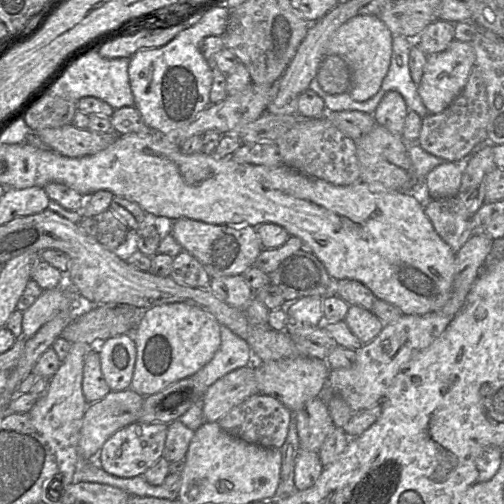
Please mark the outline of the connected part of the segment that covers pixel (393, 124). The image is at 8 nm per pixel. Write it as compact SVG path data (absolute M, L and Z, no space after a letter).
M396 91L387 92L372 114L377 125L394 135L402 136L409 110L402 96Z

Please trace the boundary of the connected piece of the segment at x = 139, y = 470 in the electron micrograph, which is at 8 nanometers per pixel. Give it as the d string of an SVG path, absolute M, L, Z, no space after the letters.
M134 422L115 432L102 446L94 459L109 474L122 478L143 475L164 451L168 424Z

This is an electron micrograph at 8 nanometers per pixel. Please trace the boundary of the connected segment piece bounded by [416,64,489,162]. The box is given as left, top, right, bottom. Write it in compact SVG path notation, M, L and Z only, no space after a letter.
M473 66L460 95L441 113L428 114L422 120L416 144L427 153L445 162L460 162L480 143L488 141L489 106L486 86L481 72Z

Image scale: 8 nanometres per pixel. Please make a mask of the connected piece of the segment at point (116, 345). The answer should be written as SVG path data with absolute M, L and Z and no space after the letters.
M132 334L108 338L98 345L102 375L111 391L131 386L136 361L136 344Z

